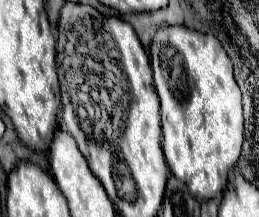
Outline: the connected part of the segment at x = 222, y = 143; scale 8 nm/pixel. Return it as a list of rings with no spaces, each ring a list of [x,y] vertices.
[[[159,26],[149,52],[161,100],[165,160],[173,176],[185,182],[195,198],[219,198],[243,144],[243,104],[233,78],[233,62],[215,36],[185,26]]]

